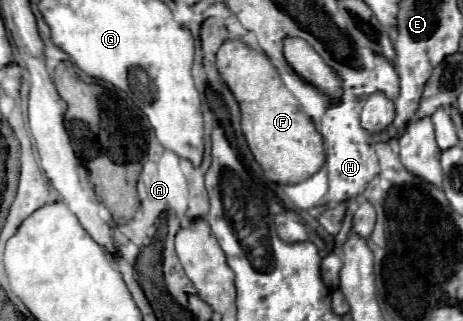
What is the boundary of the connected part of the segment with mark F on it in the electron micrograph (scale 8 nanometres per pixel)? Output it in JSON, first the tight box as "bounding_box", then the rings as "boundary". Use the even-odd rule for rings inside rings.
{"bounding_box":[217,40,325,184],"boundary":[[[225,40],[217,50],[217,70],[239,102],[243,134],[265,178],[277,184],[297,184],[319,172],[325,162],[323,136],[301,110],[297,98],[285,88],[271,60],[241,40]]]}

